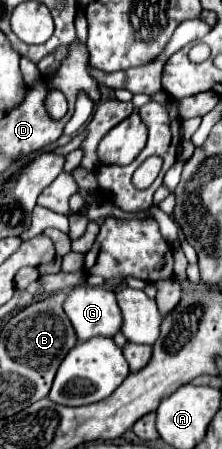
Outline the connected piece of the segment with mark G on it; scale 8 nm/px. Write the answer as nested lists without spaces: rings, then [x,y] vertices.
[[[79,285],[69,293],[63,309],[81,343],[93,337],[115,337],[121,331],[121,309],[111,289]]]

